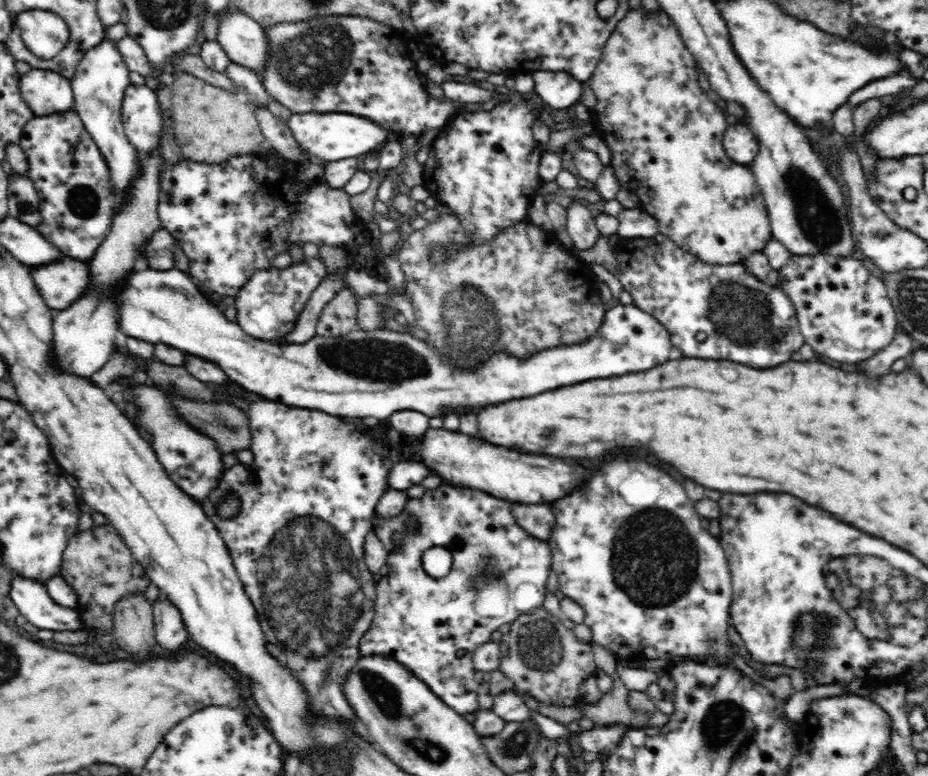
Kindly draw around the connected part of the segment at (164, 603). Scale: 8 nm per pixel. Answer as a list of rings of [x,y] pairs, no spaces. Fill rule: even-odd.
[[[160,594],[152,604],[155,624],[154,640],[166,650],[178,650],[189,639],[186,627],[182,622],[179,610]]]

